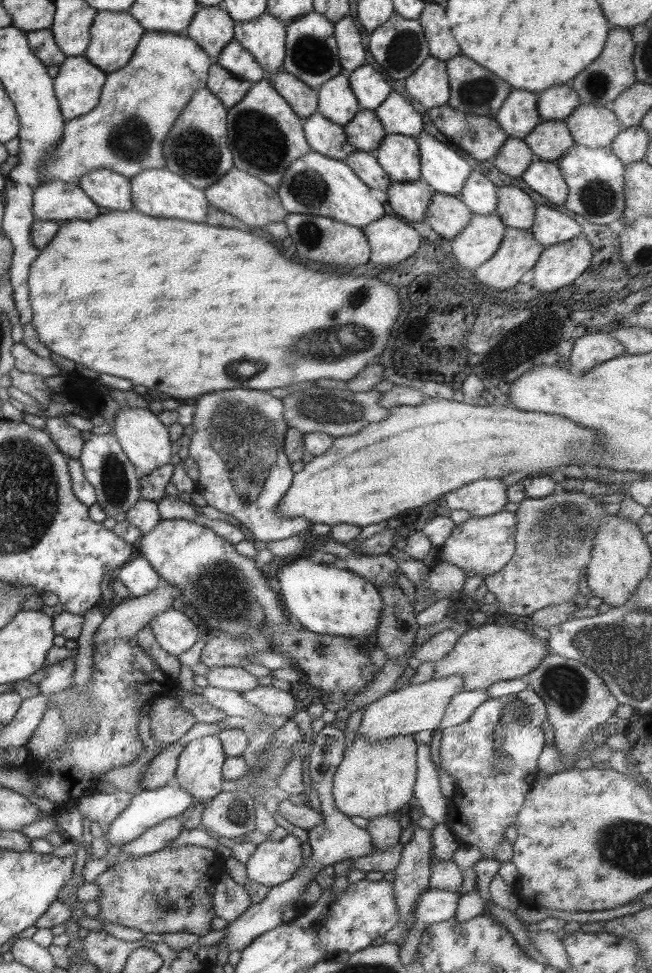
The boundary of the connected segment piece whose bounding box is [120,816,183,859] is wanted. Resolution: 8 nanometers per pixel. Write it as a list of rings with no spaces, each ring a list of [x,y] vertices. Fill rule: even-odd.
[[[181,816],[171,817],[159,822],[155,826],[147,828],[137,838],[121,845],[121,852],[125,852],[128,858],[157,852],[162,848],[169,847],[171,840],[177,838],[182,831]]]

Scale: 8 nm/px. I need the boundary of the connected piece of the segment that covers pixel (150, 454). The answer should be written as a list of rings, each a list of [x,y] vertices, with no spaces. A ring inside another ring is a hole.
[[[125,407],[119,408],[113,419],[113,436],[123,450],[129,463],[136,469],[139,478],[145,477],[155,469],[169,463],[171,458],[171,440],[169,440],[168,429],[163,426],[157,416],[149,409]]]

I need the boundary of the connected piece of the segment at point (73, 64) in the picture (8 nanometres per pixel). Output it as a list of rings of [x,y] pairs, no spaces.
[[[84,55],[64,58],[53,79],[53,90],[65,122],[95,108],[105,79],[106,73],[91,65]]]

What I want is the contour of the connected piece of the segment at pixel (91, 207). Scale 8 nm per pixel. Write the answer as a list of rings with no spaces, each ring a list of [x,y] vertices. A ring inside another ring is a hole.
[[[46,180],[32,194],[34,220],[68,221],[91,220],[101,213],[101,208],[75,182]]]

